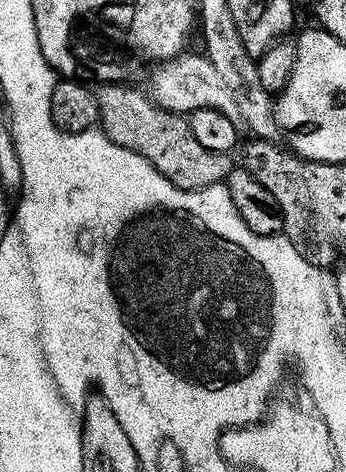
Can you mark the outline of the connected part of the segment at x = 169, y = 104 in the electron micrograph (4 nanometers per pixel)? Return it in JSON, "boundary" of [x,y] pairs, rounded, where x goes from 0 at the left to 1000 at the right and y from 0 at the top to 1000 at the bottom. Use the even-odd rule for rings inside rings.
{"boundary":[[[526,112],[503,125],[480,125],[445,140],[454,144],[442,150],[439,208],[471,231],[532,246],[543,246],[549,235],[607,227],[656,248],[668,248],[668,265],[679,265],[691,273],[705,271],[702,248],[691,242],[691,229],[679,225],[665,189],[645,174],[633,146],[621,146],[621,138],[610,138],[610,129],[590,112],[546,114]]]}

